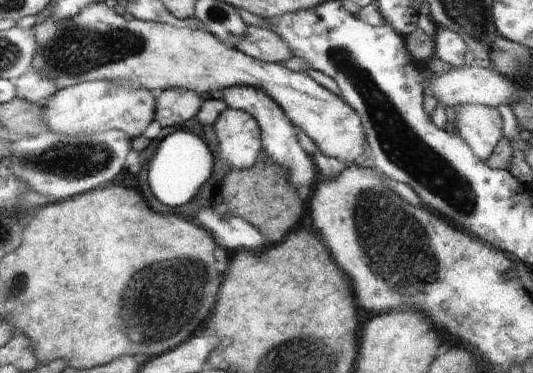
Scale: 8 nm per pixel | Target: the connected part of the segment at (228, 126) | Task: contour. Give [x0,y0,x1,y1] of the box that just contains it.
[212,107,262,171]

